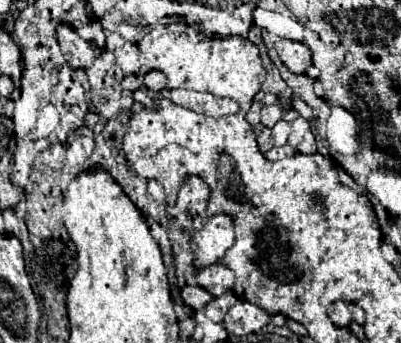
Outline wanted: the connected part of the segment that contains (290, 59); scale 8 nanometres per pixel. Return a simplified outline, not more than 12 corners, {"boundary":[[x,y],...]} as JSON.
{"boundary":[[276,40],[280,64],[290,74],[304,74],[310,54],[302,44]]}

